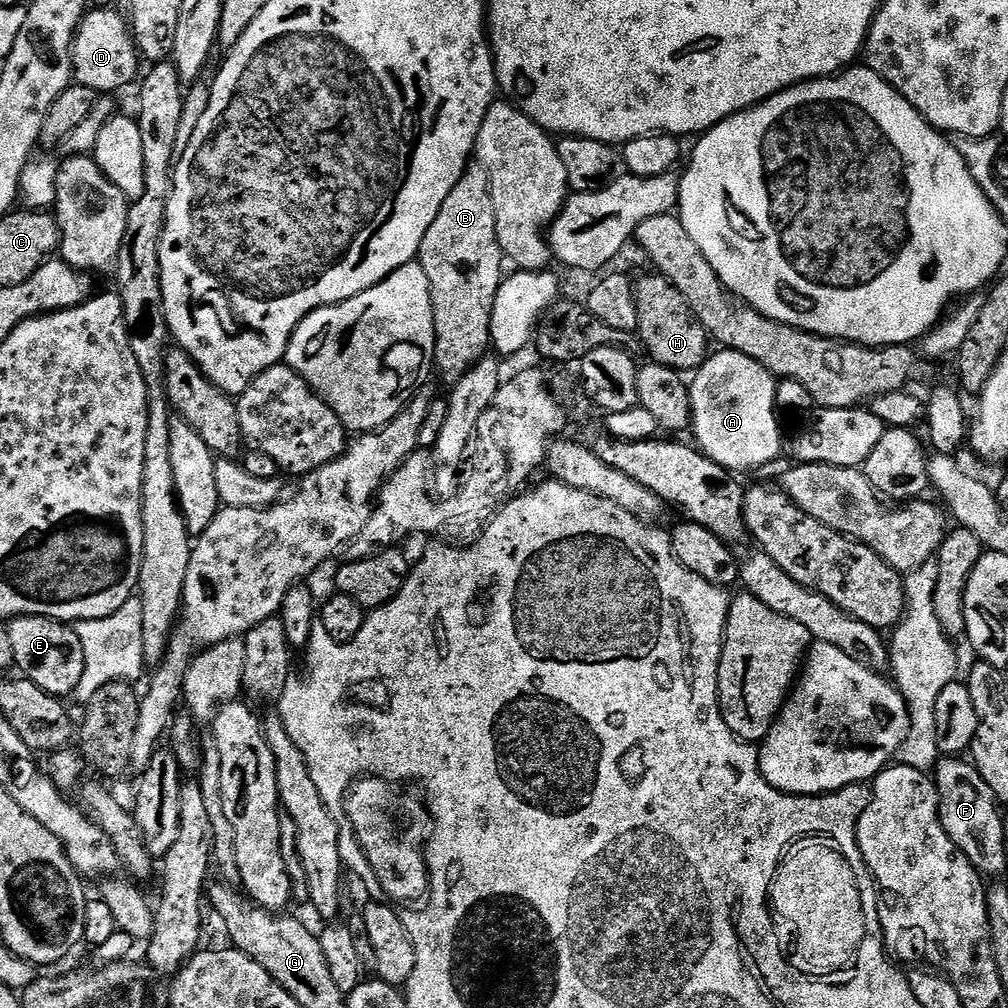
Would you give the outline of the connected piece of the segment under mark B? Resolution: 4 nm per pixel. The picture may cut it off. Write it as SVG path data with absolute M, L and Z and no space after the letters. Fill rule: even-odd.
M479 162L469 163L468 169L458 178L458 186L450 190L438 218L430 222L422 246L418 263L426 270L430 278L430 298L434 310L434 334L436 335L436 359L434 368L437 373L448 379L448 382L461 380L483 356L489 355L491 345L491 314L494 311L495 295L498 294L504 270L504 252L502 241L496 232L496 215L494 198L490 198L490 178L488 171Z

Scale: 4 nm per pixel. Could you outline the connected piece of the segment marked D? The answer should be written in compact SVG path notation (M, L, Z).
M95 8L85 15L76 32L72 47L72 74L75 83L90 86L90 90L97 94L112 94L108 92L137 83L142 72L142 56L137 51L129 21L108 8Z

